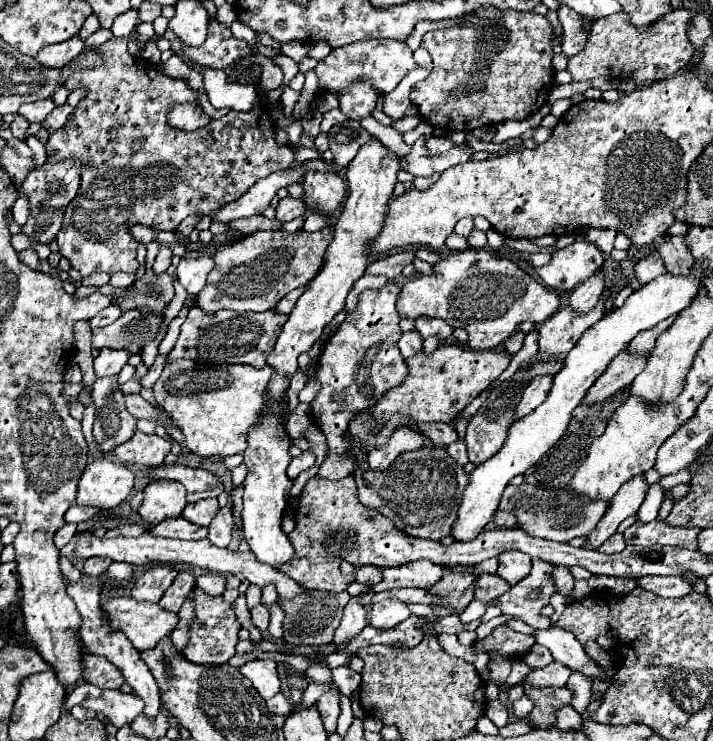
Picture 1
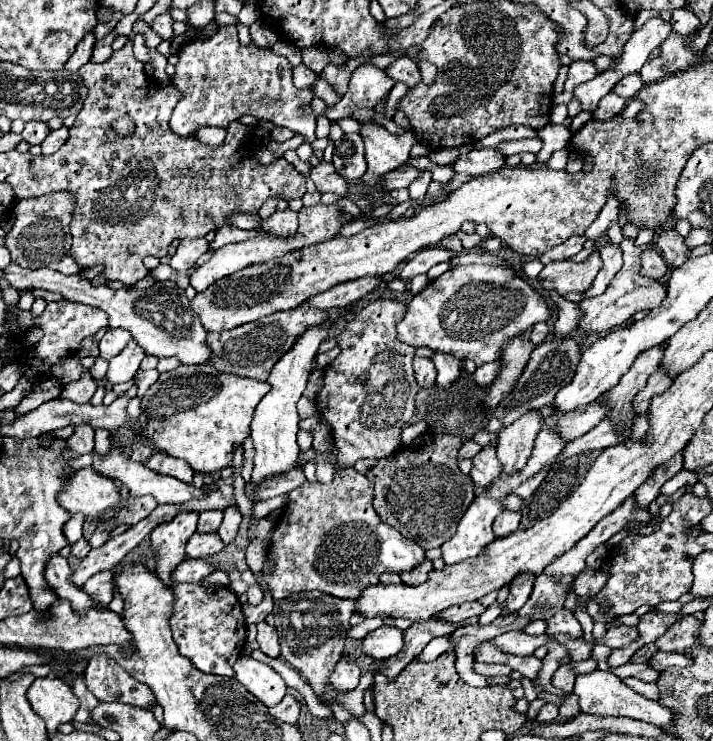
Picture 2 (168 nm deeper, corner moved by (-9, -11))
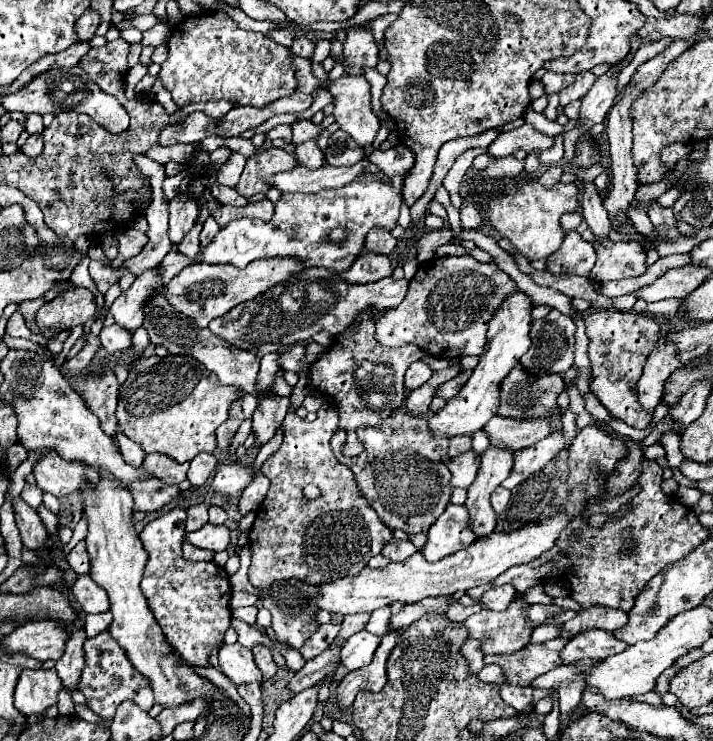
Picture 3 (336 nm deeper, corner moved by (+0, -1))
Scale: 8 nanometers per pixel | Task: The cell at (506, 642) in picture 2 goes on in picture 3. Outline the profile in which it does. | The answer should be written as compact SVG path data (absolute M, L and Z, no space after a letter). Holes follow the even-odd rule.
M609 607L583 609L583 611L579 611L579 615L575 619L571 619L563 625L559 637L573 639L573 637L577 637L577 633L583 633L585 629L603 629L607 633L613 633L613 631L625 627L627 621L629 621L627 613L621 613L617 609L609 609Z

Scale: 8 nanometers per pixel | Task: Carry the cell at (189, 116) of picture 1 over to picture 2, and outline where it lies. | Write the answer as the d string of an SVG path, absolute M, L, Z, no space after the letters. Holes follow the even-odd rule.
M236 25L220 27L208 39L194 39L180 47L178 65L172 85L182 93L170 127L178 135L194 135L198 127L228 127L242 115L254 115L260 121L270 121L276 127L286 127L300 133L308 143L316 139L316 113L310 109L314 97L312 87L298 89L292 83L292 67L288 59L278 57L272 49L242 45ZM308 107L308 113L300 109Z

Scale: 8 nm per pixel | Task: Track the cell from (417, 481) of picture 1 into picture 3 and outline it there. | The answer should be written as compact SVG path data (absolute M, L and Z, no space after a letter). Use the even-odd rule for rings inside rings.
M403 411L393 413L389 419L385 419L381 425L377 427L361 427L357 429L357 437L359 441L363 441L363 453L357 457L345 457L343 445L345 445L345 431L339 429L333 439L331 439L331 447L333 453L337 455L337 459L341 463L345 463L357 479L357 485L361 489L361 493L365 495L365 499L369 501L369 505L377 511L379 519L389 527L389 529L401 529L409 535L417 535L417 533L427 533L427 529L437 521L437 517L445 511L445 507L449 505L451 499L451 473L443 461L443 457L447 455L447 447L449 447L449 437L441 437L441 435L433 435L429 431L427 419L419 417L419 415L409 415Z

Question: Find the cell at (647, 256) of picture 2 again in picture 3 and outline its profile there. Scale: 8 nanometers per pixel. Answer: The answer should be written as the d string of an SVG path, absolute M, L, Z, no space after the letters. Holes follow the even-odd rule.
M605 241L595 243L597 263L589 273L593 281L609 281L609 279L625 279L625 277L639 277L647 271L647 253L641 243L629 241Z

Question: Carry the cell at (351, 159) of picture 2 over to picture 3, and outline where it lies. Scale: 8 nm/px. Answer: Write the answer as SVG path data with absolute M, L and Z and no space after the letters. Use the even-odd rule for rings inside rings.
M341 129L329 135L329 143L325 149L325 161L327 165L335 167L349 167L355 165L365 157L365 151L357 147L357 143Z

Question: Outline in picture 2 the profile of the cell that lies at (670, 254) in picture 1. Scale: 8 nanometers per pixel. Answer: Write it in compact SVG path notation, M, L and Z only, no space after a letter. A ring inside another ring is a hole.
M674 227L662 229L656 237L656 245L668 265L682 265L688 259L688 247L684 245L684 237Z

